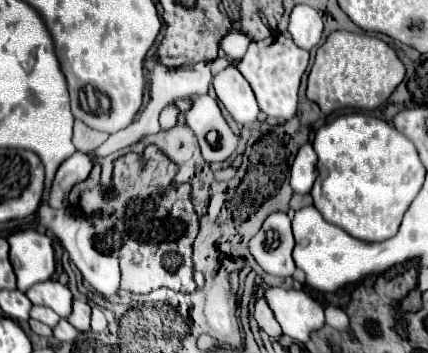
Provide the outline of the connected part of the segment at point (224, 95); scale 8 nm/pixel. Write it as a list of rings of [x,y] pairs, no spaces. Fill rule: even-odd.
[[[231,64],[213,76],[211,86],[217,94],[217,100],[227,108],[237,124],[249,124],[257,120],[259,106],[249,82],[243,74]]]

